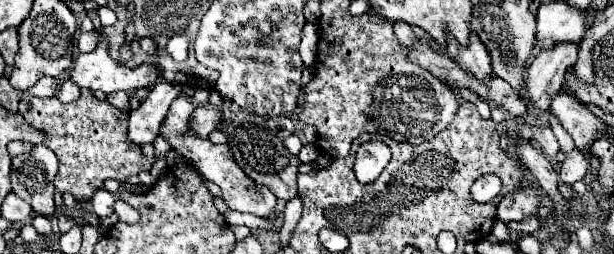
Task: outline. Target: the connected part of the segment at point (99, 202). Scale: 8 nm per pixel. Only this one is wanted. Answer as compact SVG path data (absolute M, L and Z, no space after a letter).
M99 189L95 193L95 197L91 199L91 205L93 205L93 211L97 213L97 217L111 215L113 213L113 203L115 203L115 197L107 189Z

